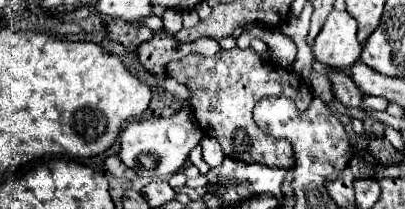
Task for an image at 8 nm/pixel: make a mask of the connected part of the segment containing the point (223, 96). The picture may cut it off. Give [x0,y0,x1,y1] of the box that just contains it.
[166,47,312,169]

